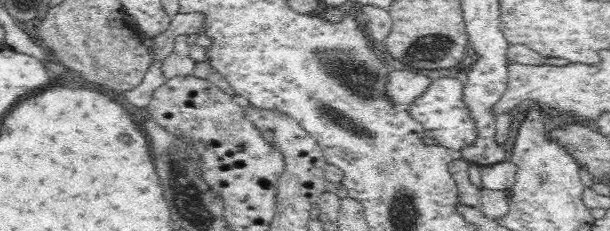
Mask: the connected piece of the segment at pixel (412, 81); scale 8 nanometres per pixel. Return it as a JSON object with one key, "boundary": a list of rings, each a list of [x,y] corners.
{"boundary":[[[405,66],[404,68],[390,68],[388,81],[386,83],[386,95],[401,105],[409,104],[421,95],[430,84],[431,79],[421,72],[421,69],[412,69]]]}

